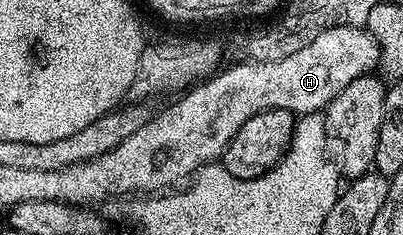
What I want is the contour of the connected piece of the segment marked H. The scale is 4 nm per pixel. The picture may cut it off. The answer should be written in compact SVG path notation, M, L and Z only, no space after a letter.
M350 27L328 28L312 44L282 60L245 61L227 70L219 69L213 76L175 97L171 106L150 117L148 134L152 134L154 146L164 146L164 156L168 158L168 162L158 162L158 172L174 172L176 177L180 172L182 180L190 176L201 162L210 164L221 159L222 151L232 136L240 132L240 124L265 110L289 110L295 116L325 111L330 101L352 84Z

